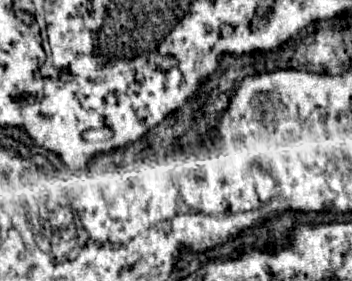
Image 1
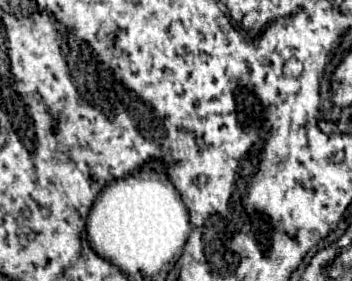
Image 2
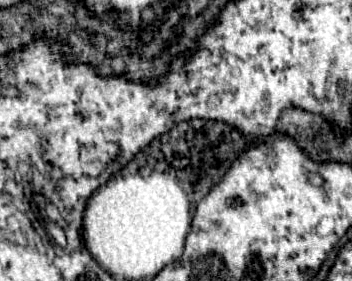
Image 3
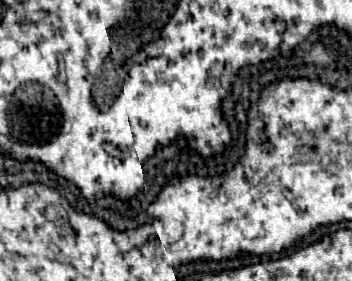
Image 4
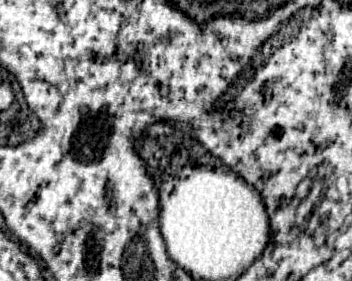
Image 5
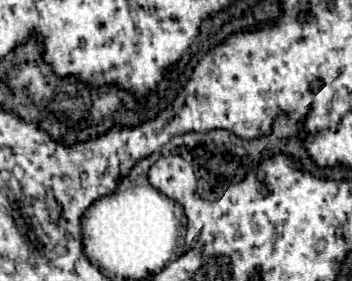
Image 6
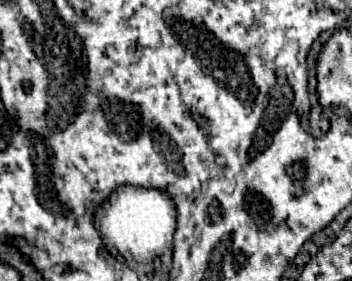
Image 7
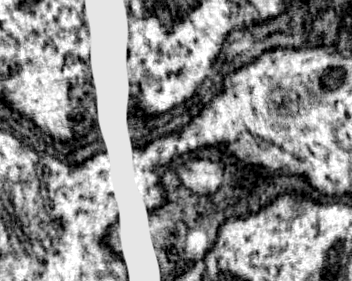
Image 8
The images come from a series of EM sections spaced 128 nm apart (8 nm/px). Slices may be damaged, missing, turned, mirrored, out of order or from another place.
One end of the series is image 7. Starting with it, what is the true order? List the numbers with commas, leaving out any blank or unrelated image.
7, 2, 5, 3, 6, 8, 1, 4

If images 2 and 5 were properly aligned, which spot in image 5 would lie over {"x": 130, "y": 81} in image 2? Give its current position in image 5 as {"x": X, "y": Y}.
{"x": 221, "y": 81}

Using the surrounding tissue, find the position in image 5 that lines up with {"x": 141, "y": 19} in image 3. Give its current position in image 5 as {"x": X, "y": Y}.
{"x": 210, "y": 19}

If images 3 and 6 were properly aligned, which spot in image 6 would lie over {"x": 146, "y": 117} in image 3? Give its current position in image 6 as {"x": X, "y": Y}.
{"x": 138, "y": 125}

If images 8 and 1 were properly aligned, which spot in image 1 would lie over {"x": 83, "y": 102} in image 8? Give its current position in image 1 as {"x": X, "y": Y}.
{"x": 91, "y": 102}

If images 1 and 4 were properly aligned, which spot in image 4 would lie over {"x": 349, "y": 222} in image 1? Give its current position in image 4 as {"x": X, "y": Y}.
{"x": 338, "y": 215}

